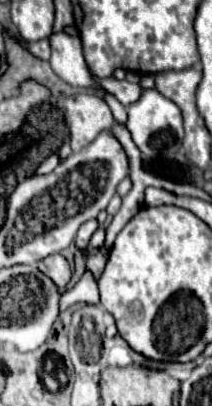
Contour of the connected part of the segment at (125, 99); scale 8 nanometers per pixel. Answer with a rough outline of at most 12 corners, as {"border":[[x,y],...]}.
{"border":[[92,77],[107,93],[115,95],[125,107],[143,93],[139,83],[113,77]]}

